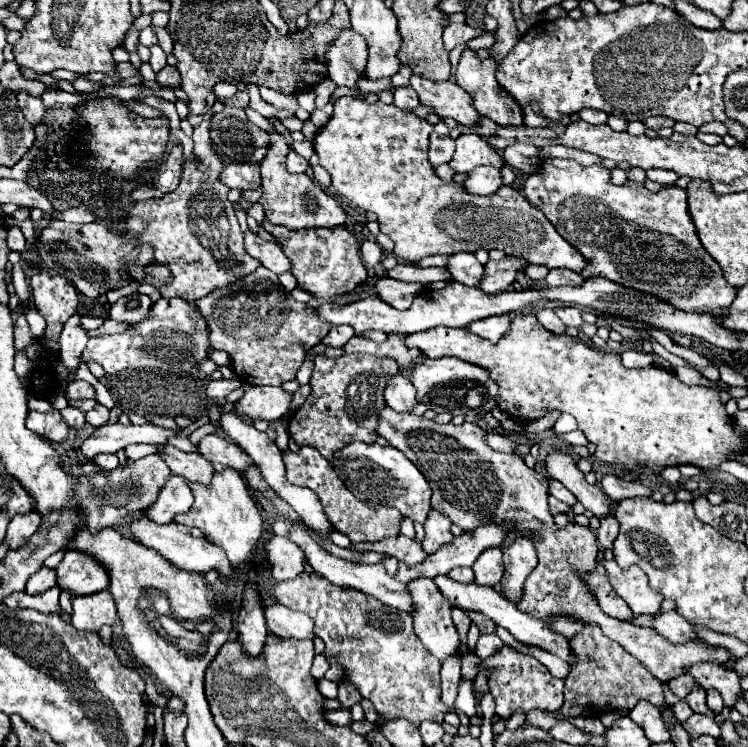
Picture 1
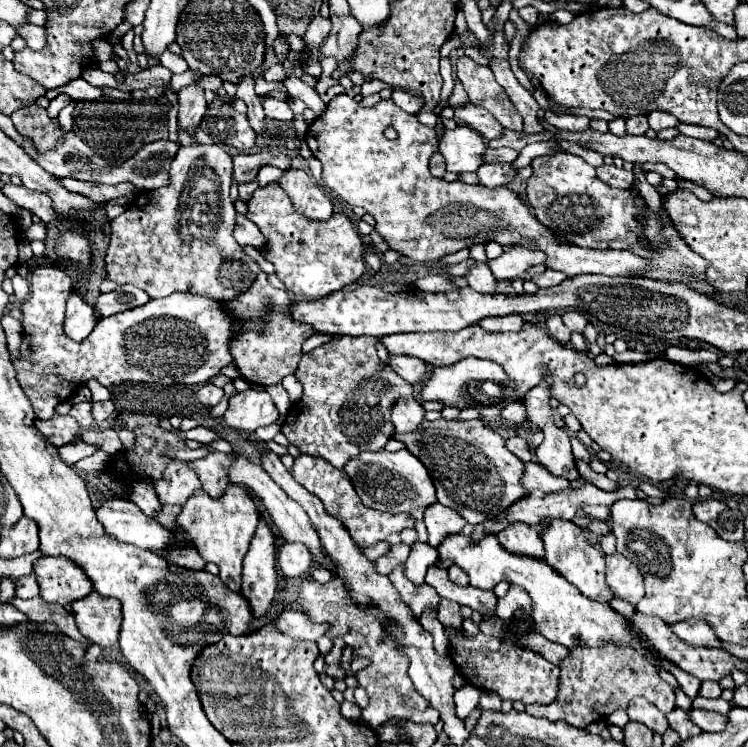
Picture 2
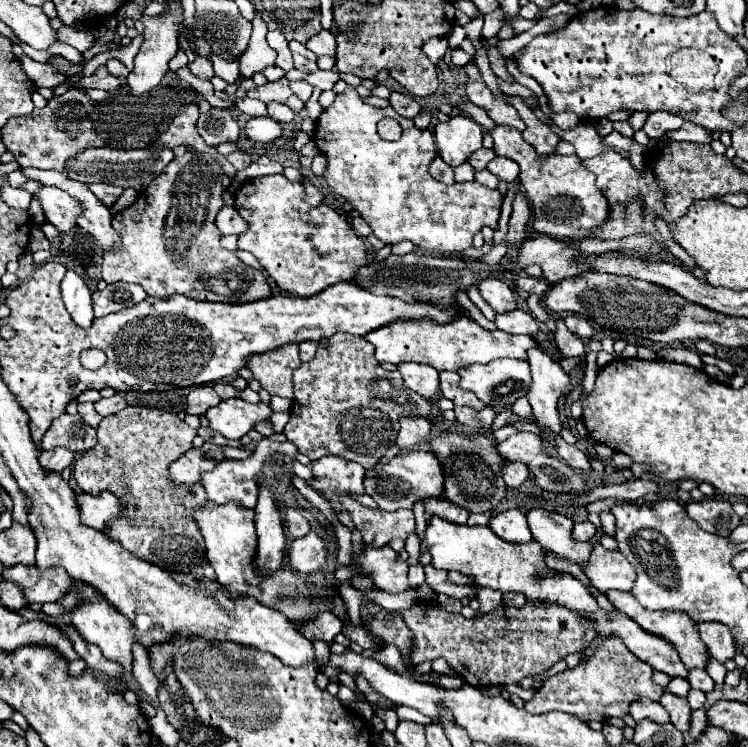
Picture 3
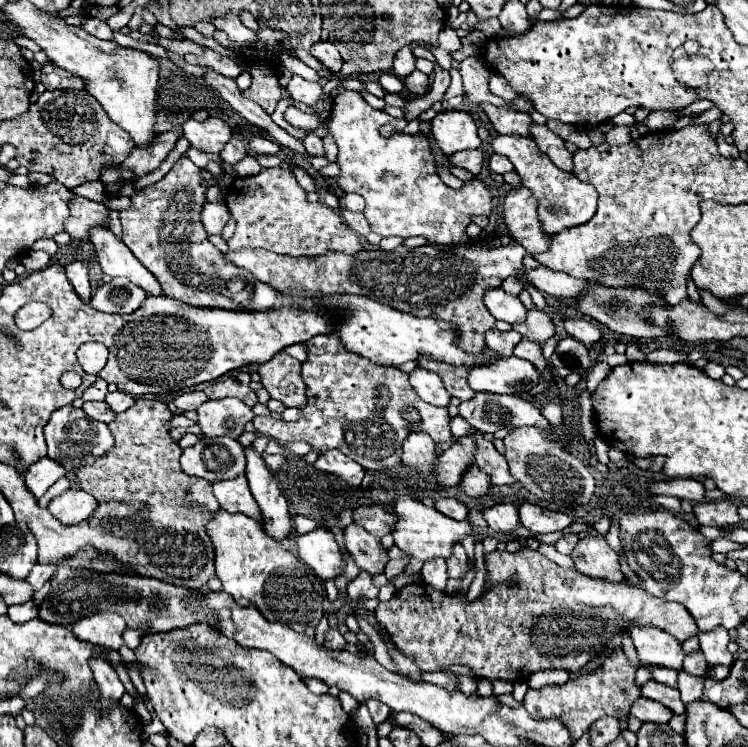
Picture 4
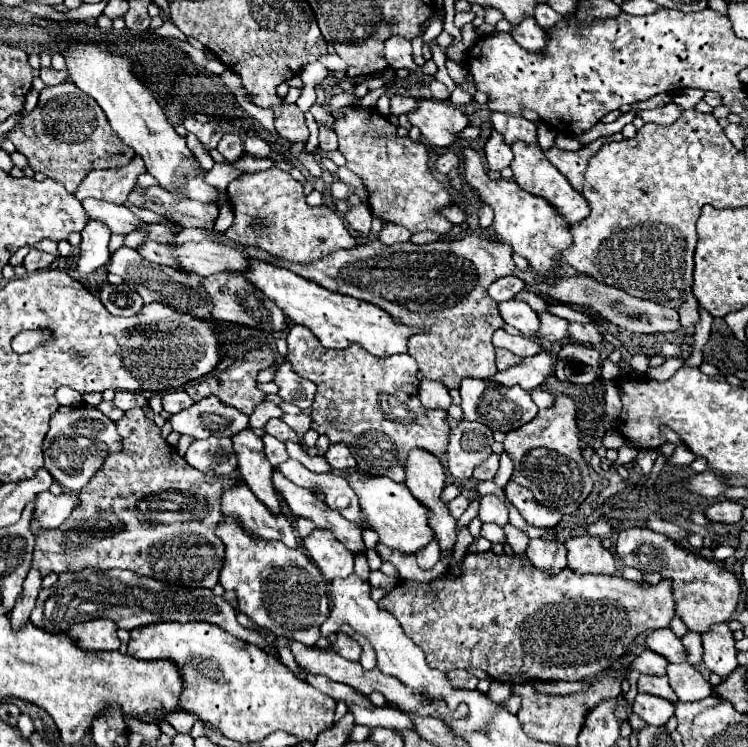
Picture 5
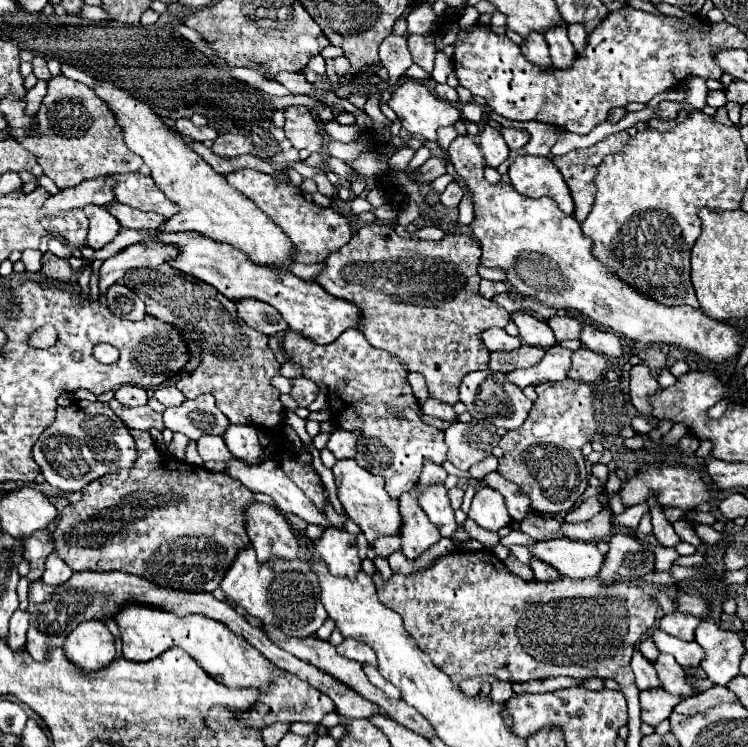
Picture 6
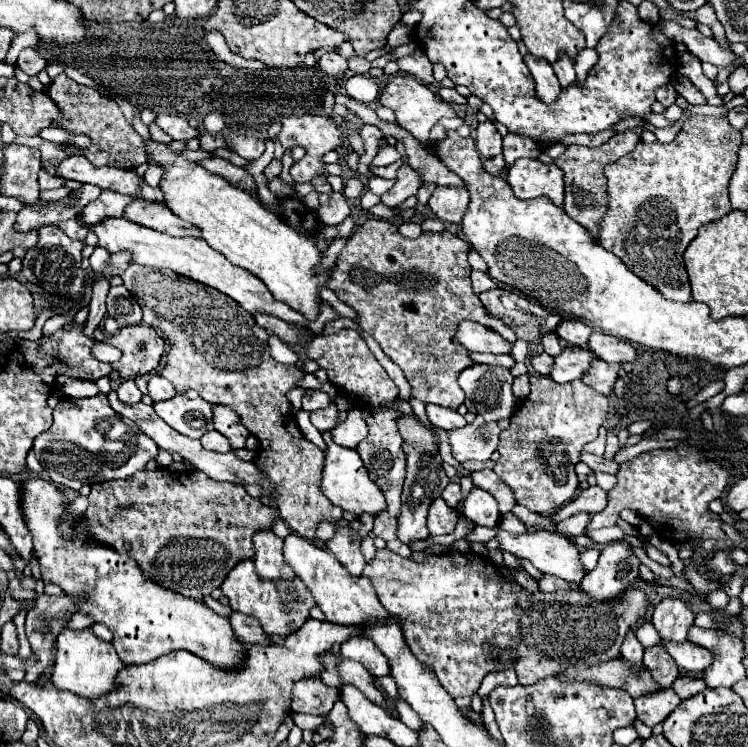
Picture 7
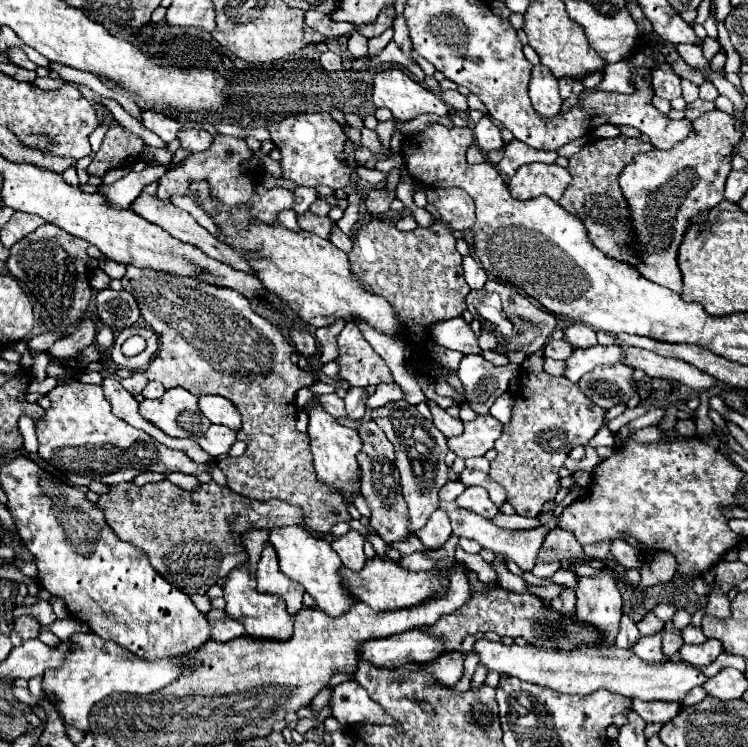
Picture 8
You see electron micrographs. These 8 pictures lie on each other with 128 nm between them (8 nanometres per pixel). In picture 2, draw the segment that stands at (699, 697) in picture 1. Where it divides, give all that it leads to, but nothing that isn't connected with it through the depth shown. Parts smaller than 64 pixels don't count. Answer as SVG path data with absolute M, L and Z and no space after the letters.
M664 660L664 666L662 668L666 668L666 670L670 670L674 676L676 676L676 680L678 680L678 684L680 684L680 688L682 688L682 692L684 694L688 694L688 698L696 698L698 696L698 690L700 690L700 682L696 680L696 678L692 678L690 674L684 674L684 672L680 672L680 670L676 670L676 666L672 666L668 660Z

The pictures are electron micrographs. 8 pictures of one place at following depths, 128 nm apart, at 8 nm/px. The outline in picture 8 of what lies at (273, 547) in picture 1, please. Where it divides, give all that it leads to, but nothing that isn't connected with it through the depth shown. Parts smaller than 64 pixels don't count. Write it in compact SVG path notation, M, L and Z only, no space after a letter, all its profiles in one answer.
M350 530L348 534L336 538L332 542L332 548L342 558L342 562L344 562L346 568L350 568L350 570L364 568L366 556L364 556L364 538L360 536L360 532Z

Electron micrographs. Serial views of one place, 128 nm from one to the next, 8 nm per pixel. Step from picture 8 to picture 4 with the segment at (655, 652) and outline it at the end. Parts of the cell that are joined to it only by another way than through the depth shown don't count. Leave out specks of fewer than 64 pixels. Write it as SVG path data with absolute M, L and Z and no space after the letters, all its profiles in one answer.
M684 670L678 672L678 690L682 694L682 702L690 704L702 698L702 688L704 688L704 680L702 678L692 678L690 674L684 674Z

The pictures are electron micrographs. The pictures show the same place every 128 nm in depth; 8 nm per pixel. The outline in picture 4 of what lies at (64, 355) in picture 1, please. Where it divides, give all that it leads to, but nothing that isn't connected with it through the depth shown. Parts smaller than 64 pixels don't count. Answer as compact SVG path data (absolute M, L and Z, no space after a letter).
M78 262L78 264L70 264L66 266L66 276L68 282L72 284L74 292L80 296L80 300L90 302L90 282L88 282L88 270L90 270L90 262Z

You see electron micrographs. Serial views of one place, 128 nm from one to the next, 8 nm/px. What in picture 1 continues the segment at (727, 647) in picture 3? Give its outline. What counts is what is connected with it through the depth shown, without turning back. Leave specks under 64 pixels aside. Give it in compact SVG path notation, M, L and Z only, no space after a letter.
M674 610L656 614L652 628L660 636L664 636L666 640L670 640L670 642L686 642L688 638L696 636L696 632L692 630L692 626L678 612L674 612Z

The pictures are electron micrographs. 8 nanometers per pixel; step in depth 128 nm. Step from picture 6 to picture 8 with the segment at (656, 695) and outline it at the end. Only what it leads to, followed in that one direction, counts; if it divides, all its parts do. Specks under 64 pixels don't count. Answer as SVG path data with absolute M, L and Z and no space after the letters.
M634 700L632 710L636 714L640 714L640 718L644 722L660 722L666 724L668 720L672 720L678 710L680 710L680 702L644 702L644 700Z

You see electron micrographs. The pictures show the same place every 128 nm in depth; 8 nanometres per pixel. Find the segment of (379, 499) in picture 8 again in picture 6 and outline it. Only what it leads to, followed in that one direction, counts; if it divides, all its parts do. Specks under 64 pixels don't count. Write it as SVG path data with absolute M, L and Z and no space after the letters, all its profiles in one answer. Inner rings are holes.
M288 330L282 340L288 362L302 368L304 378L328 388L328 410L336 428L358 430L358 466L386 478L386 490L392 498L408 492L426 460L442 464L448 446L444 432L422 422L420 404L408 382L408 370L394 354L378 350L362 336L360 330L346 330L336 342L320 346L296 330ZM378 538L378 540L374 542L376 556L380 556L380 558L388 558L390 554L398 552L400 548L402 548L400 538Z

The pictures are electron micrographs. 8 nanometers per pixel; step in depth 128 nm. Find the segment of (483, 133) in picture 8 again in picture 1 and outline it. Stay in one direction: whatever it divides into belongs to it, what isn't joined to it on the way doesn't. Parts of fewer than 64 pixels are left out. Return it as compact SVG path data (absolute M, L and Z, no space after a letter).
M494 166L474 168L464 182L464 190L476 196L492 196L500 186L502 186L502 176L500 170L496 170Z

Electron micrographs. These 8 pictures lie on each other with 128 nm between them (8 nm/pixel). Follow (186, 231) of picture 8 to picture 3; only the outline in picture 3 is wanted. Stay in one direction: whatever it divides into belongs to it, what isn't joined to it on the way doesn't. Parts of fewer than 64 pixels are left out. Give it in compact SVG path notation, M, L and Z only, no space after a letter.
M46 186L40 188L34 196L38 198L46 220L50 220L50 224L54 224L60 232L68 232L76 226L76 214L80 212L80 204L64 190Z

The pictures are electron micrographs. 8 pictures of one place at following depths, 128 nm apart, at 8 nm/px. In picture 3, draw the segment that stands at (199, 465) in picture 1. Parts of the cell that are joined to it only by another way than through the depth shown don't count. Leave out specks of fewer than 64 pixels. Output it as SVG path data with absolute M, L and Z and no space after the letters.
M264 438L262 442L258 442L258 446L256 446L256 450L254 450L252 456L248 456L248 458L244 458L244 460L222 460L222 462L216 464L214 470L202 472L200 484L204 486L208 500L212 500L214 504L226 504L226 502L236 500L236 502L240 502L242 506L254 508L254 506L256 506L256 498L258 498L258 484L256 484L254 476L260 472L262 462L264 462L268 456L276 454L276 452L294 458L294 456L296 456L296 446L292 446L292 442L282 442L282 444L280 444L280 442L272 442L272 440Z

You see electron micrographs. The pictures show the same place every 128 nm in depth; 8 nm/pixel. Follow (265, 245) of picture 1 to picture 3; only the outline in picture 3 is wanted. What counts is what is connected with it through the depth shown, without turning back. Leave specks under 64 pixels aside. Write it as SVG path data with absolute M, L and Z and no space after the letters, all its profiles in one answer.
M224 206L224 210L220 210L216 218L216 226L220 228L222 234L234 234L234 236L240 236L248 230L248 224L244 222L244 218L230 206Z

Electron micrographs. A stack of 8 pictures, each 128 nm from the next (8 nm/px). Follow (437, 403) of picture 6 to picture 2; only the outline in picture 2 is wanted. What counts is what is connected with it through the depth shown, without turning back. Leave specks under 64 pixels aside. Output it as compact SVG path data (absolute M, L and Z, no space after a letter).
M388 356L388 366L394 368L398 376L402 376L410 384L418 384L426 374L426 364L414 356Z

